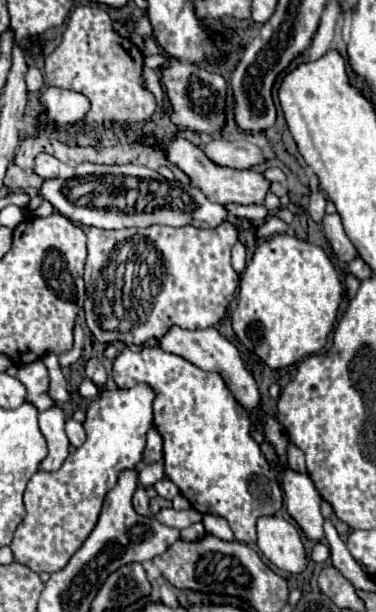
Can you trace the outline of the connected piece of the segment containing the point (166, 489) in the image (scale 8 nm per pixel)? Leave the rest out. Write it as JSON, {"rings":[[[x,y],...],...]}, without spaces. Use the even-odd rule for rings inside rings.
{"rings":[[[162,479],[162,481],[158,481],[158,483],[154,485],[154,489],[156,489],[156,493],[162,495],[164,499],[174,499],[174,497],[180,493],[178,487],[176,487],[170,479]]]}

